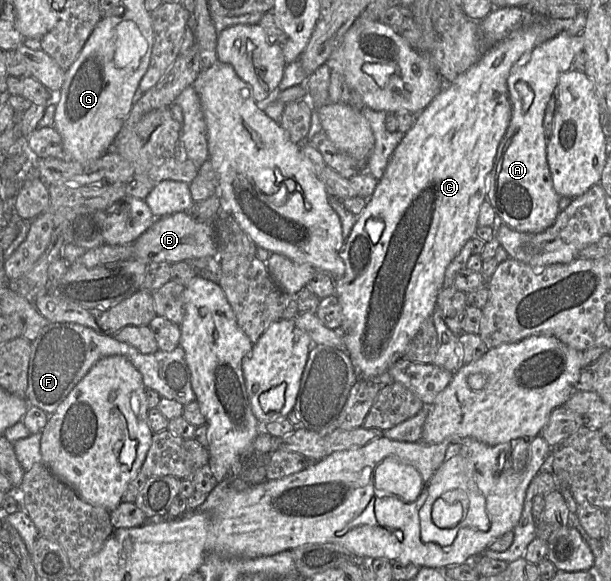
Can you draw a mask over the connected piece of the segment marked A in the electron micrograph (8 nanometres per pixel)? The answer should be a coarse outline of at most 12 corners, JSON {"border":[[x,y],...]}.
{"border":[[582,34],[534,47],[507,78],[511,118],[488,176],[501,222],[539,233],[560,197],[546,106]]}

